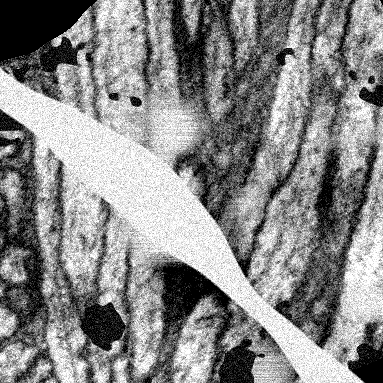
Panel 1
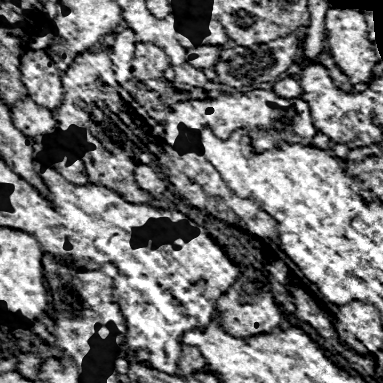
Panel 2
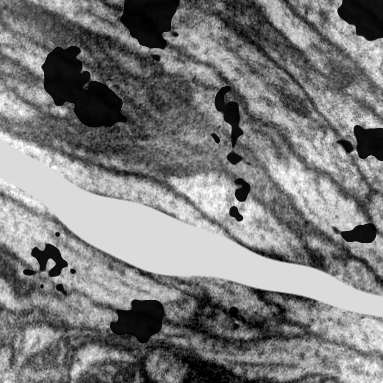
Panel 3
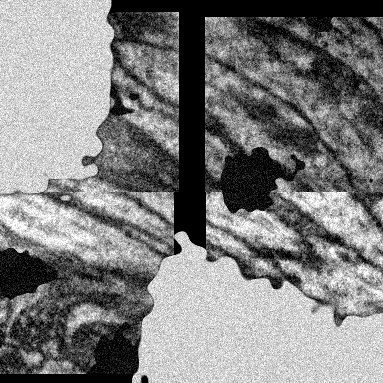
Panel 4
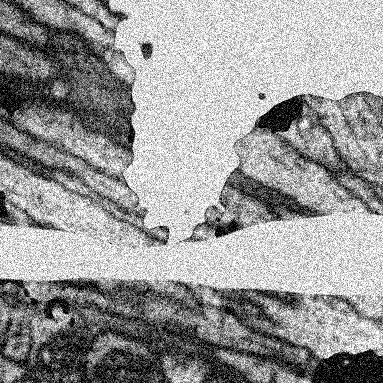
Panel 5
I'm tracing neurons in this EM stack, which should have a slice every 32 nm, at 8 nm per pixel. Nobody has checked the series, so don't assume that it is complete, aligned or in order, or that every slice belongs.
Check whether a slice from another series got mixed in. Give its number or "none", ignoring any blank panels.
2

